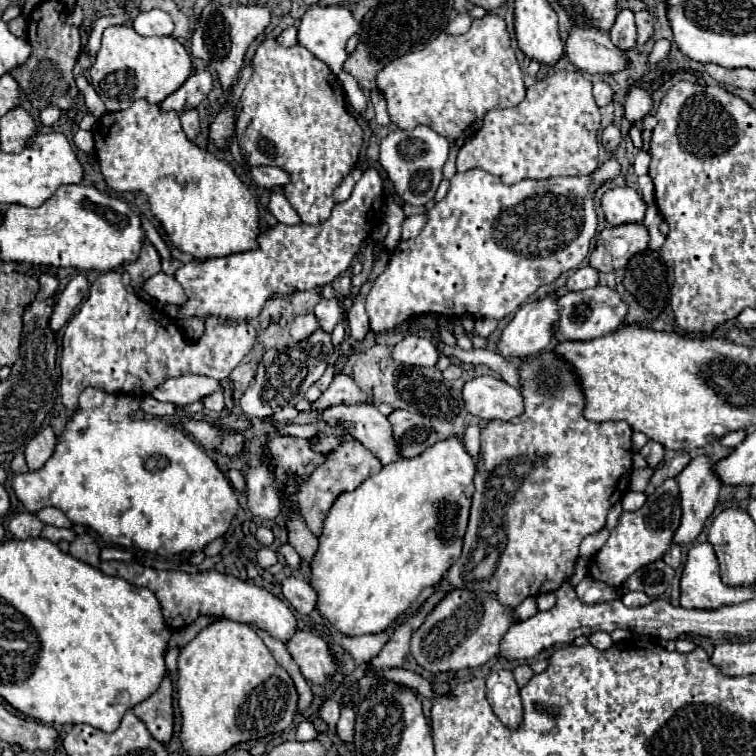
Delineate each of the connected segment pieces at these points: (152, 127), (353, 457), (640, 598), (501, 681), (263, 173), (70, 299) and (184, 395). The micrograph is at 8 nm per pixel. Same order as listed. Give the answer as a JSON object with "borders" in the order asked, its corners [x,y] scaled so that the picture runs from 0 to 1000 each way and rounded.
{"borders":[[[[187,130],[179,132],[168,146],[139,148],[123,169],[123,185],[128,214],[142,246],[155,254],[192,254],[202,286],[213,294],[234,331],[253,336],[261,344],[274,344],[335,331],[340,325],[337,315],[343,307],[343,280],[337,262],[298,212],[287,209],[282,201],[261,193],[245,180],[237,161],[237,148],[218,148],[210,138],[197,138]]],[[[472,582],[451,585],[448,593],[440,595],[440,598],[433,603],[433,608],[430,608],[427,614],[422,614],[422,616],[411,624],[411,630],[398,640],[398,646],[396,646],[396,651],[393,651],[390,664],[393,664],[393,672],[396,672],[396,677],[398,677],[398,683],[401,683],[403,693],[406,693],[406,698],[409,698],[417,709],[422,709],[425,690],[427,690],[433,675],[438,672],[438,667],[443,664],[443,659],[446,659],[451,651],[456,651],[456,648],[470,648],[485,630],[501,624],[504,616],[507,616],[507,614],[504,614],[478,585],[472,585]]],[[[829,783],[824,791],[824,799],[827,802],[853,802],[853,799],[858,799],[861,794],[858,794],[858,788],[856,786],[851,786],[851,783]]],[[[676,886],[652,889],[644,897],[644,926],[655,947],[673,963],[684,963],[692,952],[687,907]]],[[[340,220],[332,225],[332,233],[343,246],[356,251],[364,246],[377,246],[385,238],[374,222],[361,222],[361,220]]],[[[102,362],[91,376],[89,381],[75,392],[75,399],[70,405],[70,415],[67,415],[67,423],[65,423],[65,434],[70,442],[75,442],[86,426],[91,423],[91,418],[97,415],[99,405],[112,394],[118,384],[118,376],[115,376],[115,368]]],[[[247,495],[247,497],[234,497],[234,500],[221,500],[216,508],[210,508],[200,524],[210,532],[226,532],[231,537],[245,537],[253,532],[261,532],[279,519],[292,516],[290,503],[282,503],[276,497],[263,497],[263,495]]]]}

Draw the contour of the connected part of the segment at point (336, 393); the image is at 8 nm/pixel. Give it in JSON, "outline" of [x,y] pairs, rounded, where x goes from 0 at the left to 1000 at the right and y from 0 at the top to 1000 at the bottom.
{"outline":[[[448,495],[448,497],[440,500],[438,511],[425,521],[425,526],[411,534],[411,542],[425,545],[425,542],[433,542],[433,540],[446,537],[446,534],[462,534],[462,537],[467,537],[467,534],[480,534],[480,532],[496,534],[493,521],[480,519],[462,497]]]}

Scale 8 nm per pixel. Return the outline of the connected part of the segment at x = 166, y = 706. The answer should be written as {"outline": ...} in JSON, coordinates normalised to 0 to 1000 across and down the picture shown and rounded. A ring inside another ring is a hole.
{"outline":[[[218,894],[205,918],[184,929],[176,939],[192,955],[197,968],[216,984],[226,979],[229,971],[229,905]]]}

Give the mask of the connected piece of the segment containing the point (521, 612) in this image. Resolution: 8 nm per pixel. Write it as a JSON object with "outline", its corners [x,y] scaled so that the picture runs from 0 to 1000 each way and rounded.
{"outline":[[[700,788],[700,791],[694,791],[684,804],[681,804],[681,810],[684,810],[684,817],[687,820],[697,820],[697,817],[702,817],[702,815],[708,815],[713,807],[710,807],[710,796],[708,796],[710,791],[708,788]]]}

